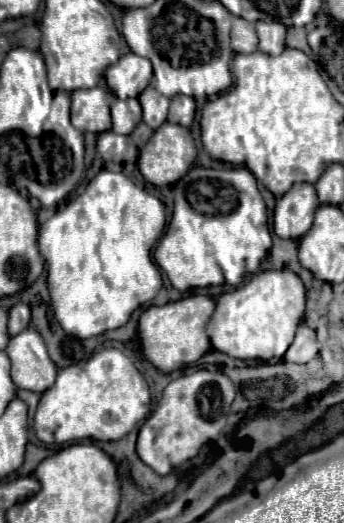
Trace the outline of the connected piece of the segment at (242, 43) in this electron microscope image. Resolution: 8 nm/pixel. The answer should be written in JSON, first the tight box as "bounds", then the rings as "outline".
{"bounds":[231,17,257,53],"outline":[[[239,17],[233,19],[231,49],[235,53],[253,53],[253,51],[257,51],[257,33],[255,33],[253,23],[247,23],[245,19],[239,19]]]}

